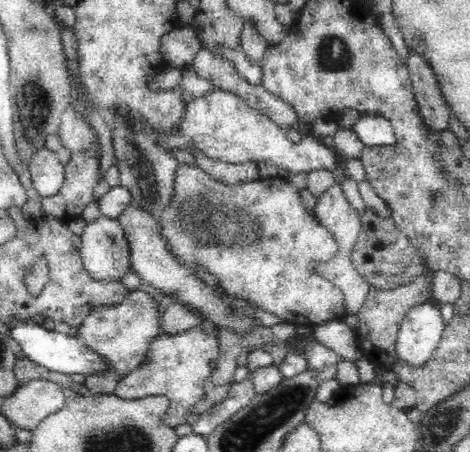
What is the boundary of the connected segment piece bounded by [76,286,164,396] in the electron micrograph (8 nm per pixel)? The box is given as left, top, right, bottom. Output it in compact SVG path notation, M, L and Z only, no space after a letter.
M138 288L126 296L124 302L118 306L106 306L100 310L94 310L86 316L84 324L76 328L76 338L86 344L92 352L98 352L106 358L110 370L106 374L88 374L86 376L86 388L94 392L96 396L116 396L116 390L120 382L124 382L136 368L140 368L146 360L146 354L150 350L150 344L160 336L160 312L164 310L164 302L158 302L152 296L152 288Z

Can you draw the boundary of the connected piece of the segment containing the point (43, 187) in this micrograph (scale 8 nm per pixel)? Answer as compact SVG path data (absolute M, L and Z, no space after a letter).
M40 148L32 156L32 160L28 164L28 170L30 170L30 176L32 176L32 186L44 198L58 194L60 188L64 186L66 166L62 166L58 154L50 152L48 148Z

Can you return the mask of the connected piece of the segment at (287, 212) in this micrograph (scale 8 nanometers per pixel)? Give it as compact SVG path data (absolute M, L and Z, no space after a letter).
M178 166L176 168L176 180L174 180L174 194L172 194L172 202L170 202L170 208L168 210L164 210L162 214L158 214L156 216L156 220L160 222L160 230L162 230L162 236L164 236L164 240L168 242L168 246L170 246L170 252L184 264L184 268L186 270L190 270L192 274L194 274L194 270L192 270L192 266L196 266L196 264L200 264L200 266L204 266L204 268L208 268L208 272L210 274L214 274L216 278L218 278L218 286L222 288L222 292L226 292L228 296L232 296L232 298L242 298L242 300L246 300L246 302L250 302L252 306L256 306L258 310L262 310L262 312L270 312L270 314L276 314L276 316L280 316L280 318L284 318L288 324L294 324L294 326L316 326L316 324L322 324L322 322L330 322L330 320L342 320L344 318L344 310L346 310L346 298L344 298L344 294L342 294L342 290L340 288L336 288L334 286L334 282L330 282L330 280L326 280L326 278L322 278L318 272L316 272L316 268L320 266L320 264L326 264L326 262L330 262L336 254L338 254L338 242L336 242L336 238L332 236L332 232L326 228L326 226L322 226L320 222L318 222L318 218L316 218L316 214L312 214L312 212L308 212L304 206L302 206L302 200L300 200L300 192L302 190L298 190L296 186L292 186L290 182L286 182L286 180L282 180L282 178L260 178L260 180L256 180L256 182L244 182L244 184L236 184L236 186L230 186L230 184L222 184L222 182L218 182L218 180L214 180L208 172L204 172L204 170L200 170L200 168L190 168L190 166Z

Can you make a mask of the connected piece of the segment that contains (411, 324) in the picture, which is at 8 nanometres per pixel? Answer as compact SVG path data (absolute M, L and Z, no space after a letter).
M424 302L414 306L402 320L398 332L396 356L400 362L410 364L414 370L426 366L428 358L434 356L434 350L440 344L446 324L448 322L444 322L438 304Z

